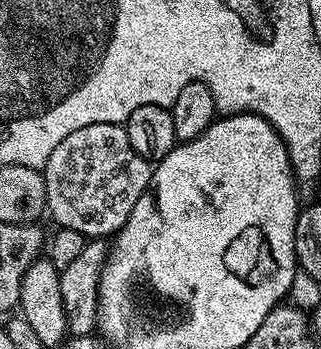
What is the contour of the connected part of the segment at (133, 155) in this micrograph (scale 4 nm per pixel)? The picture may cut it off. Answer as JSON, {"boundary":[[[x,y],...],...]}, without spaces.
{"boundary":[[[91,124],[82,126],[82,130],[74,130],[62,138],[62,143],[54,154],[45,162],[42,175],[46,182],[47,215],[53,216],[59,227],[78,230],[86,238],[111,237],[119,232],[120,227],[130,218],[130,210],[142,198],[142,194],[149,191],[152,183],[153,165],[130,146],[128,129],[124,124]]]}

